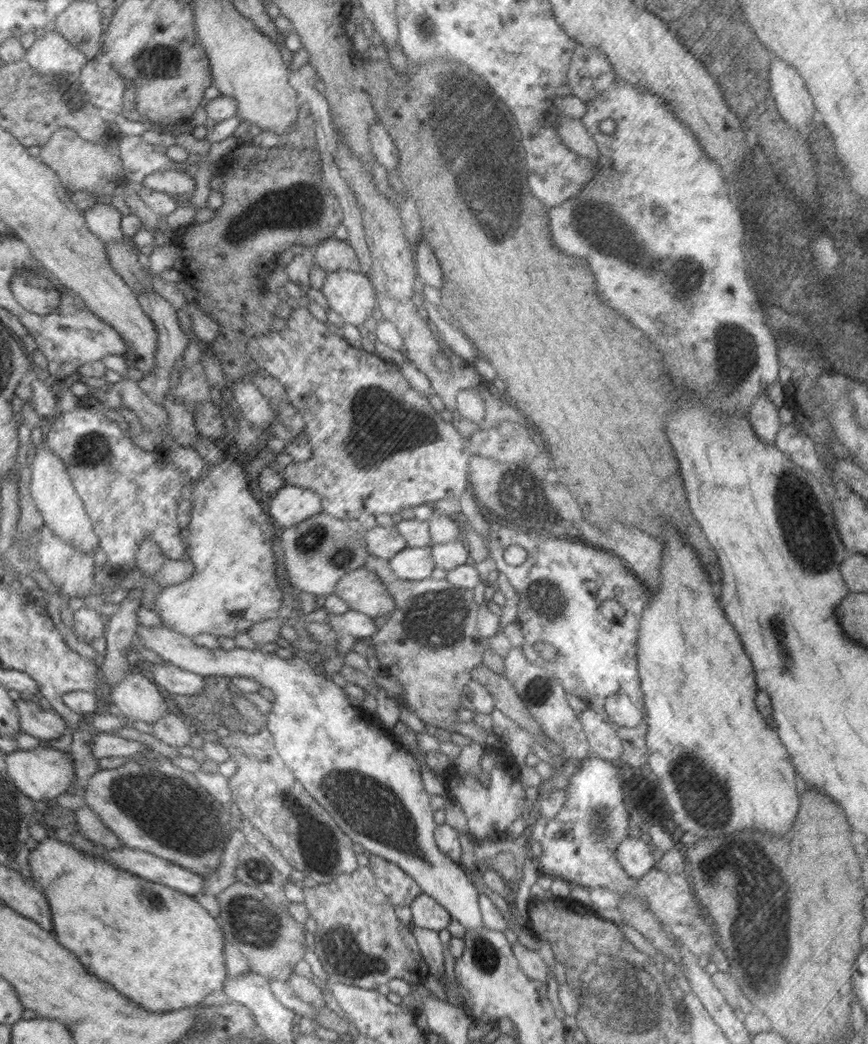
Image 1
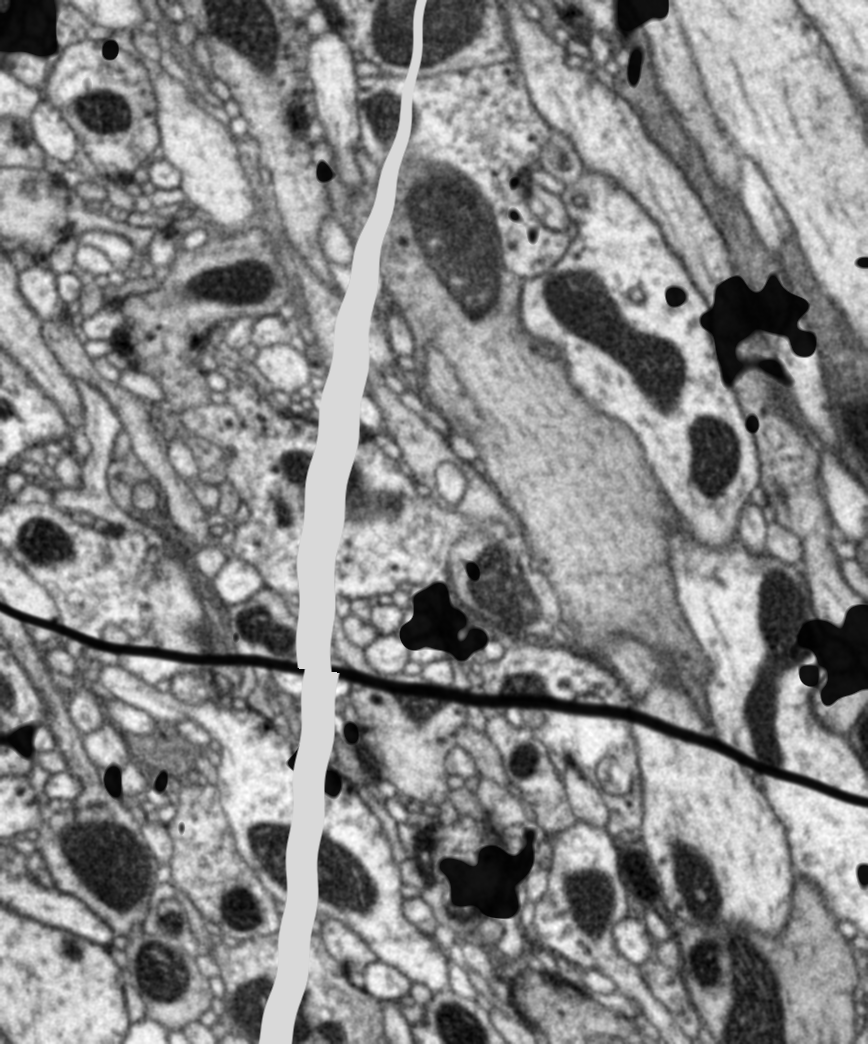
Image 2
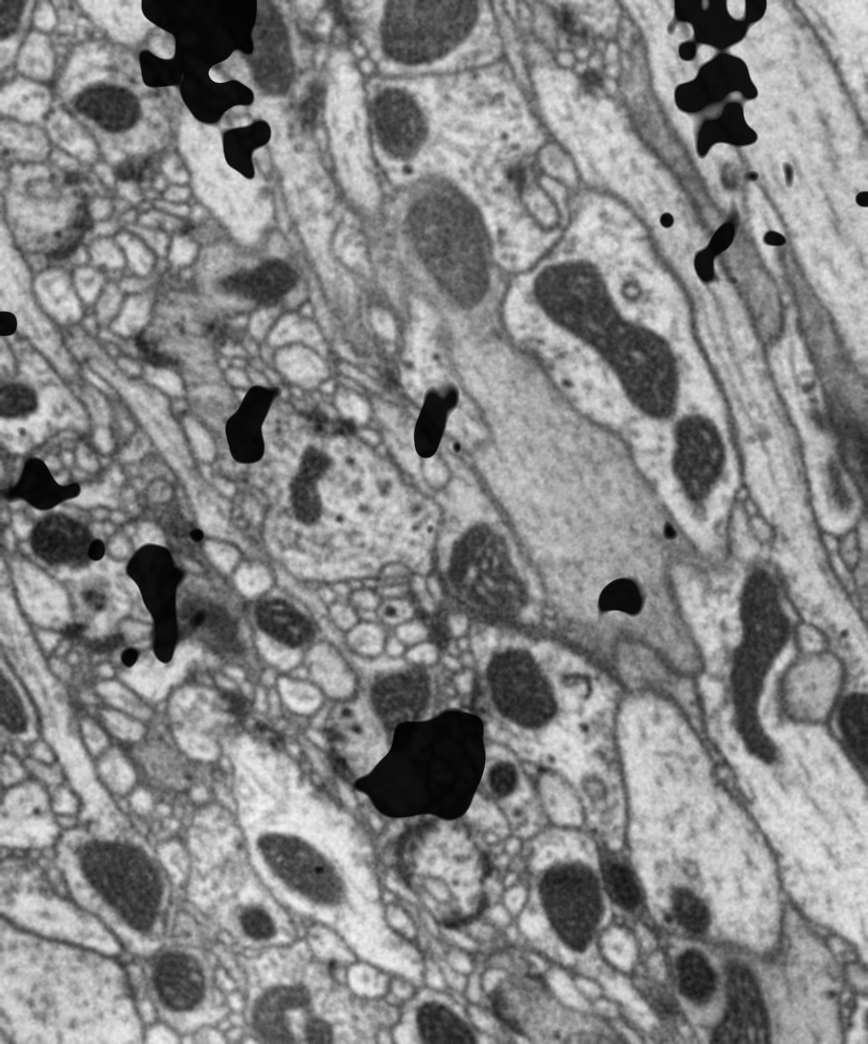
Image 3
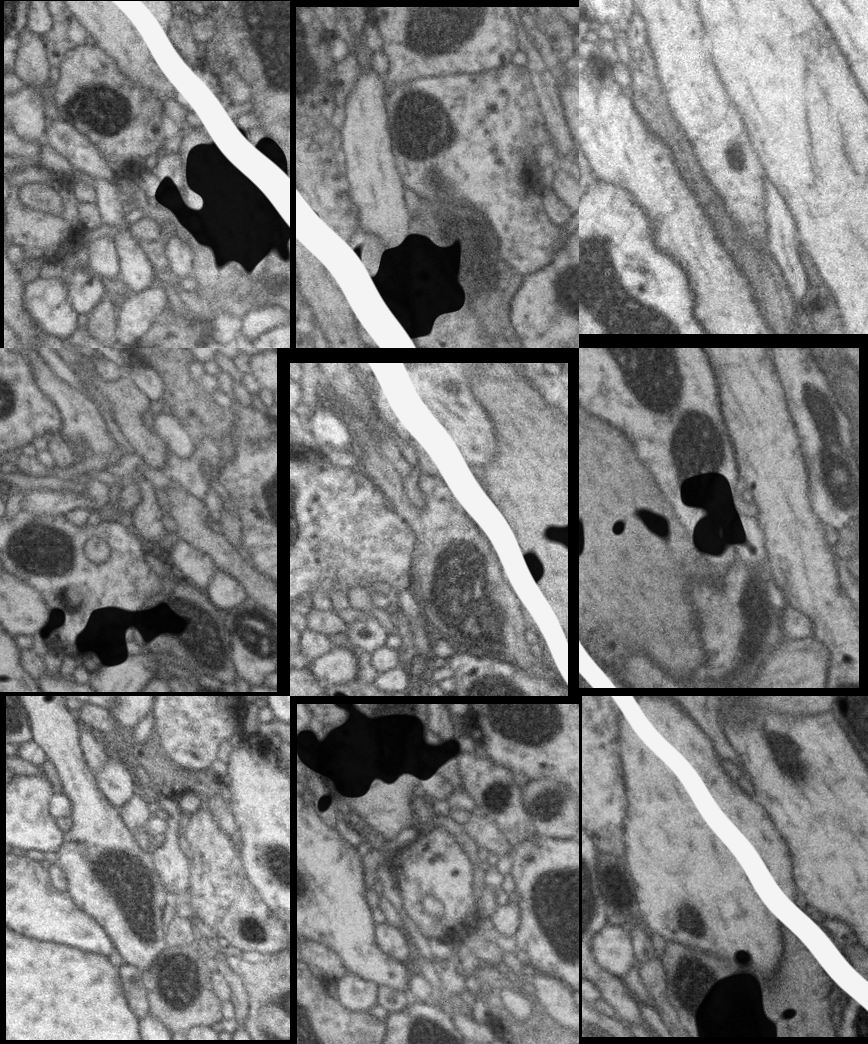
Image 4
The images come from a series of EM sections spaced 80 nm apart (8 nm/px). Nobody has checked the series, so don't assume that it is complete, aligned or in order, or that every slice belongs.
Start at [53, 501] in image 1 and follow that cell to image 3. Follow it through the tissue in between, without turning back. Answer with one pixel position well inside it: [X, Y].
[45, 603]

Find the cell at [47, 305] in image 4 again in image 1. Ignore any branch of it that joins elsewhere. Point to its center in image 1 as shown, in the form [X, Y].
[102, 220]

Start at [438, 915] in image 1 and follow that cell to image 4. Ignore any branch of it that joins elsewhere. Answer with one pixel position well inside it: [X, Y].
[356, 995]

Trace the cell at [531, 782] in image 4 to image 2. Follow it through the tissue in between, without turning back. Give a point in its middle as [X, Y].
[586, 801]

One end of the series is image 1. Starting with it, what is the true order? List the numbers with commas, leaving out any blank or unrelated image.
1, 2, 3, 4

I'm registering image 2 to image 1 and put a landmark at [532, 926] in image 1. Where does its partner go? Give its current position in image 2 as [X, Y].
[521, 1004]

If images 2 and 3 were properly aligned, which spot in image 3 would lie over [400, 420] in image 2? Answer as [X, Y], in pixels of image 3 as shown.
[383, 412]

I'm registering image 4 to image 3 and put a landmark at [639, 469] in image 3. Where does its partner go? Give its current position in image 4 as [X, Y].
[637, 455]

